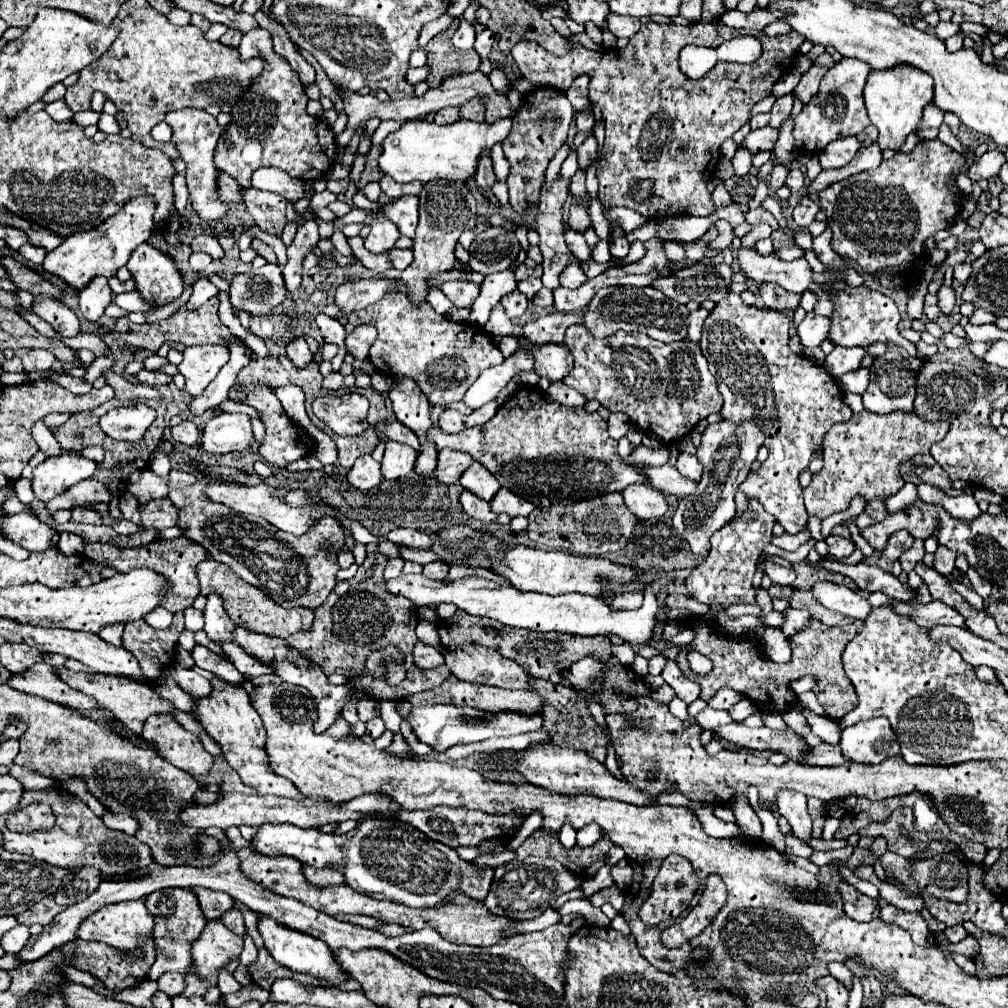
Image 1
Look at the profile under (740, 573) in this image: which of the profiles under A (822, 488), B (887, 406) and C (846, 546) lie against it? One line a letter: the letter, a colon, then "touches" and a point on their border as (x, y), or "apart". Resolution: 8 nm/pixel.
A: apart
B: apart
C: apart

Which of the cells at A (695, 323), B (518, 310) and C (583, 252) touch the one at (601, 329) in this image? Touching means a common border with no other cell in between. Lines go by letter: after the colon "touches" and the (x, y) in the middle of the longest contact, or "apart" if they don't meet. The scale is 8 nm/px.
A: touches (686, 325)
B: apart
C: apart

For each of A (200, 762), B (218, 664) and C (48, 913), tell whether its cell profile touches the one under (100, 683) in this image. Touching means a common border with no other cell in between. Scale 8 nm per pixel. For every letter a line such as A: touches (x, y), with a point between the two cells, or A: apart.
A: touches (150, 716)
B: apart
C: apart

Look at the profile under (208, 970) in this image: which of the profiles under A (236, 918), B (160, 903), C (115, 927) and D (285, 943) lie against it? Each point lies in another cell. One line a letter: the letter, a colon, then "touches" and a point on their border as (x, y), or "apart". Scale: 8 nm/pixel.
A: touches (229, 929)
B: touches (190, 950)
C: apart
D: apart

